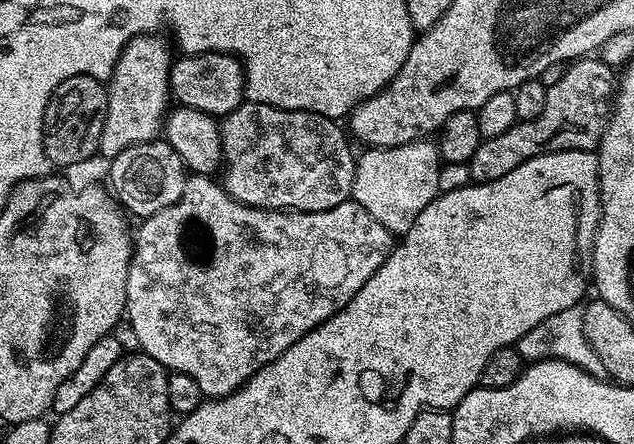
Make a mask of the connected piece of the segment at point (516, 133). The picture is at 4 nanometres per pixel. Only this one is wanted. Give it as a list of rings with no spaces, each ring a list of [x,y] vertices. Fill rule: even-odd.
[[[587,56],[565,67],[556,84],[546,87],[544,112],[530,122],[515,122],[508,132],[487,138],[470,157],[470,177],[474,182],[491,182],[508,176],[512,168],[520,168],[524,160],[532,160],[541,154],[551,154],[561,150],[594,150],[606,123],[610,121],[616,97],[615,67],[601,61],[598,56]]]

